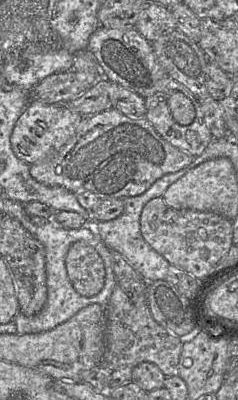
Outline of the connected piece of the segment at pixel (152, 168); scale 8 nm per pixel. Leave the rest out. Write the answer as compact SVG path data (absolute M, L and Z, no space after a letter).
M116 109L91 116L83 116L81 124L71 139L58 151L42 161L30 165L30 174L47 186L61 186L77 194L91 191L100 199L126 198L141 195L162 176L188 166L193 156L164 140L144 118L130 118Z

